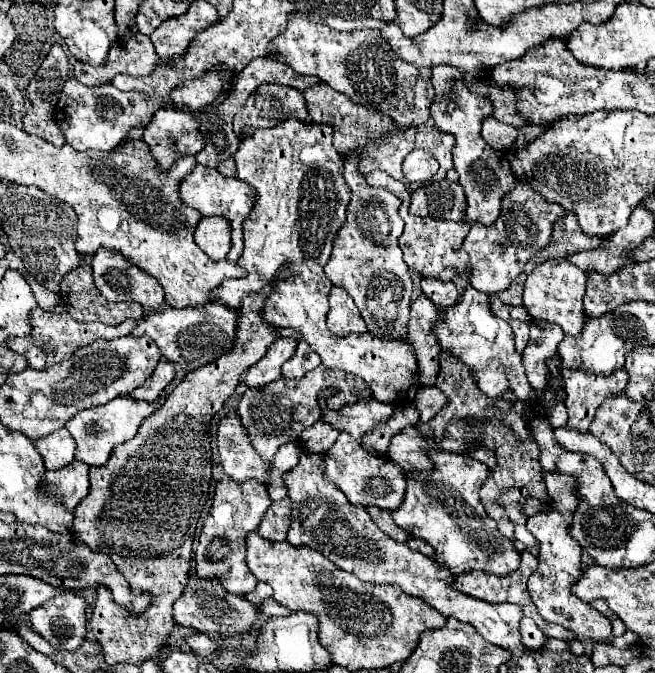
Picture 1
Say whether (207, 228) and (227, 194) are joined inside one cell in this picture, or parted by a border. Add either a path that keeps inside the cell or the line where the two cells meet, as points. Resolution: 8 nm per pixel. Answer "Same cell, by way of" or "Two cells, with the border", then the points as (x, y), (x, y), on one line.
Two cells, with the border (201, 217), (222, 216), (223, 218), (226, 218), (229, 221), (232, 230), (232, 250), (229, 252), (229, 254), (227, 254), (226, 259)

